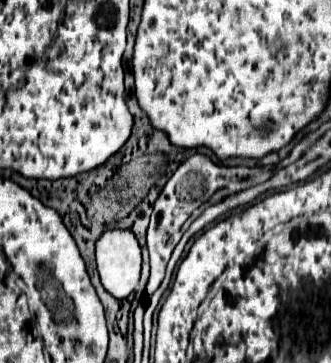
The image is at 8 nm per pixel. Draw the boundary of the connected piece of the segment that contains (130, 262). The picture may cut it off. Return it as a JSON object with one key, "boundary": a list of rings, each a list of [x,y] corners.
{"boundary":[[[107,230],[97,240],[97,270],[101,284],[115,298],[127,298],[141,272],[141,248],[129,230]]]}

